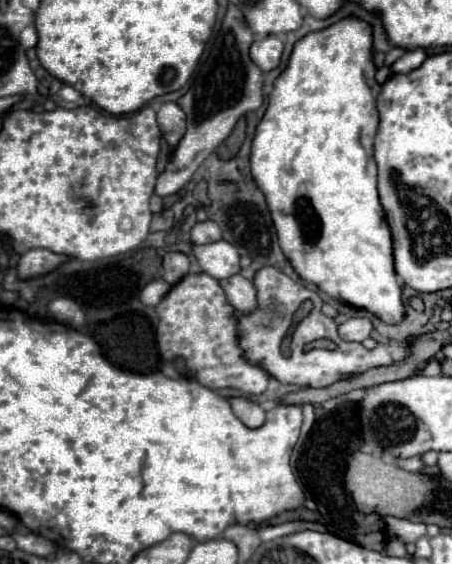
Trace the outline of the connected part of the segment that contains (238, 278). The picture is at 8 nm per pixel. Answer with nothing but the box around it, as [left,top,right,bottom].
[218,275,256,315]

